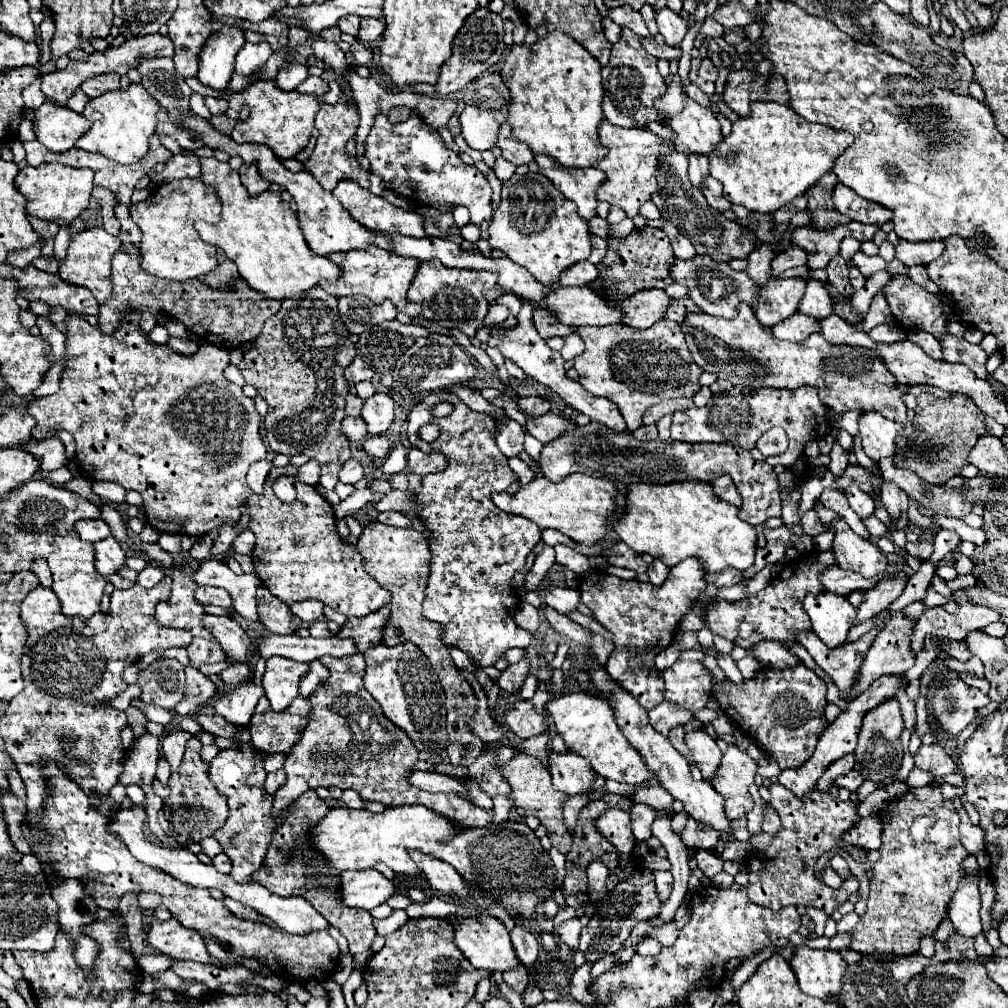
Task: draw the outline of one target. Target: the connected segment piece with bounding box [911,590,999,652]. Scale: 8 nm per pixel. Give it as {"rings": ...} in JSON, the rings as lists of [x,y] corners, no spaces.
{"rings":[[[957,590],[955,598],[959,606],[957,614],[947,614],[943,608],[929,608],[923,612],[923,616],[917,620],[913,630],[913,638],[911,638],[913,652],[923,650],[923,642],[927,634],[935,634],[939,638],[941,636],[965,638],[969,632],[981,630],[991,622],[999,620],[999,614],[995,610],[971,604],[963,590]]]}

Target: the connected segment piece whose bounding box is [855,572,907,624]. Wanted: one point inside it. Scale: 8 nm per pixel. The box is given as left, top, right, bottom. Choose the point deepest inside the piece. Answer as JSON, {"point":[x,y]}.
{"point":[875,601]}

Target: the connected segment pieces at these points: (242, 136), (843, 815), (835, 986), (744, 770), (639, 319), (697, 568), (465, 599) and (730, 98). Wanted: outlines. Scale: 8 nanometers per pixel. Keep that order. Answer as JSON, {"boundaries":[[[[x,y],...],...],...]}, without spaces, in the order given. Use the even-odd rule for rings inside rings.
{"boundaries":[[[[257,80],[233,96],[241,98],[243,104],[251,106],[249,120],[237,122],[237,126],[233,128],[233,140],[237,144],[265,144],[279,158],[293,158],[307,146],[315,116],[319,112],[319,102],[313,94],[299,94],[297,90],[285,92],[275,84],[275,80]]],[[[773,782],[769,786],[769,792],[771,792],[769,804],[775,808],[779,816],[783,816],[783,828],[775,832],[769,848],[759,852],[759,860],[753,860],[753,854],[749,856],[745,864],[749,874],[747,896],[751,898],[751,902],[765,906],[773,912],[789,904],[793,906],[803,904],[819,908],[831,916],[841,904],[849,900],[851,894],[857,892],[859,882],[851,876],[847,882],[841,884],[839,890],[831,890],[817,880],[813,866],[821,854],[825,854],[827,850],[839,844],[843,832],[847,832],[861,820],[857,816],[857,806],[851,802],[841,802],[837,798],[831,798],[829,794],[821,794],[815,790],[799,798],[779,782]]],[[[795,946],[789,960],[791,970],[797,976],[799,988],[817,998],[835,998],[843,980],[845,960],[839,952],[833,950],[813,950],[809,946]]],[[[729,744],[719,762],[717,776],[711,778],[713,788],[725,798],[725,811],[729,820],[743,818],[753,808],[749,786],[753,784],[755,774],[757,762],[733,744]]],[[[641,290],[625,298],[623,302],[607,302],[607,306],[621,310],[621,324],[645,330],[657,320],[665,318],[665,310],[671,304],[671,298],[663,290]]],[[[687,558],[673,566],[661,588],[637,580],[621,580],[609,574],[601,574],[597,582],[593,582],[593,572],[583,574],[581,600],[593,612],[595,620],[613,634],[613,652],[605,668],[645,710],[655,708],[665,692],[665,682],[653,660],[673,642],[677,622],[691,610],[691,594],[697,596],[707,586],[705,574],[707,570],[697,558]]],[[[453,392],[429,394],[421,404],[417,404],[411,410],[407,438],[411,448],[419,448],[421,452],[441,452],[447,458],[447,468],[443,470],[443,474],[427,474],[423,478],[421,488],[415,494],[417,506],[413,508],[413,514],[411,514],[417,520],[421,520],[429,532],[427,542],[431,550],[431,566],[429,566],[429,578],[427,578],[427,588],[423,598],[423,616],[443,626],[441,638],[447,646],[459,646],[483,668],[493,666],[499,654],[505,654],[513,646],[527,648],[533,642],[533,634],[527,630],[521,630],[513,620],[519,598],[511,592],[509,582],[513,574],[525,566],[527,556],[531,554],[535,544],[541,540],[541,528],[537,528],[535,522],[523,516],[503,514],[491,502],[493,492],[507,490],[517,480],[515,472],[507,464],[507,458],[501,454],[501,450],[495,444],[495,420],[491,416],[471,410]],[[439,402],[453,404],[453,412],[449,416],[435,418],[431,414],[431,408]],[[423,424],[439,424],[441,436],[431,444],[419,440],[417,430]]],[[[739,70],[729,74],[723,100],[739,116],[747,116],[751,102],[757,102],[757,100],[763,100],[763,102],[773,100],[779,104],[787,104],[787,86],[785,86],[785,80],[779,76],[763,78],[763,76],[755,76],[749,70]]]]}

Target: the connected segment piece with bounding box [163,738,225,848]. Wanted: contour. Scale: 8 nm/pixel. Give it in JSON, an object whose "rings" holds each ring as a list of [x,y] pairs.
{"rings":[[[191,738],[187,742],[187,750],[185,750],[185,760],[181,760],[181,766],[171,774],[173,778],[169,778],[169,788],[171,794],[167,800],[163,800],[163,812],[165,818],[175,826],[181,828],[181,834],[177,834],[177,844],[179,846],[187,846],[189,842],[201,842],[203,838],[211,838],[221,824],[215,824],[211,818],[211,802],[221,798],[225,800],[225,796],[219,796],[217,790],[213,788],[209,776],[209,764],[205,764],[199,756],[201,752],[201,742],[197,738]]]}

